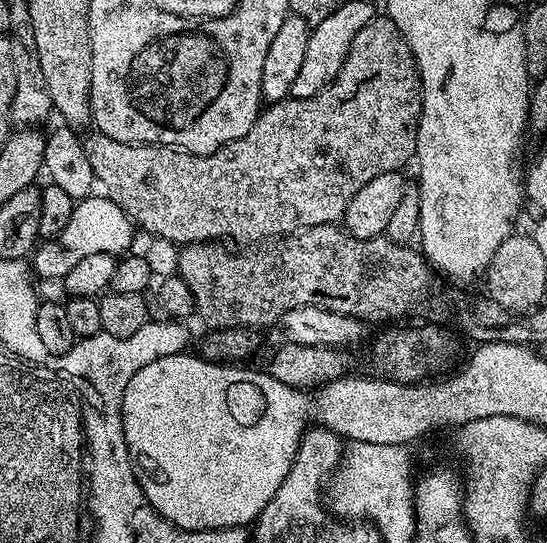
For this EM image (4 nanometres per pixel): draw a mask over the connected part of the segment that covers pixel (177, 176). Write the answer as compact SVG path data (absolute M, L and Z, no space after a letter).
M373 16L370 20L370 24L366 24L366 28L362 28L362 32L358 32L358 36L354 36L354 44L350 44L350 52L346 56L346 60L342 64L342 68L338 72L338 76L327 88L325 88L325 90L320 90L317 94L310 96L309 98L293 98L289 96L283 98L280 102L273 102L265 105L263 109L261 109L260 115L257 116L256 123L250 128L250 132L246 132L246 136L242 136L238 140L230 140L230 144L226 144L222 148L218 148L212 154L189 154L186 150L177 150L175 146L158 146L146 142L123 142L122 140L108 138L105 134L99 132L93 133L93 138L90 138L90 136L85 137L84 147L86 148L86 156L90 159L90 168L94 172L97 183L99 183L101 187L104 185L104 189L102 189L103 193L110 201L113 201L118 208L124 210L124 213L132 219L133 223L135 223L141 231L144 229L145 232L150 234L149 236L153 239L161 238L164 241L170 241L175 244L191 244L194 242L210 242L216 244L221 240L224 240L220 238L233 238L236 242L256 242L252 244L264 244L269 240L280 240L285 236L295 235L301 230L308 230L311 226L326 226L329 224L339 223L344 217L344 213L350 204L350 200L354 200L354 196L358 196L359 190L361 190L361 188L366 188L366 184L370 184L370 180L374 180L374 176L382 176L386 172L394 172L395 170L403 171L405 169L404 165L406 165L407 162L411 163L413 159L415 159L416 133L418 132L419 123L420 104L418 101L418 75L416 73L416 61L414 60L414 56L406 44L406 40L402 36L402 32L398 32L398 28L394 23L392 23L391 18L387 16L381 16L381 18L380 16Z

